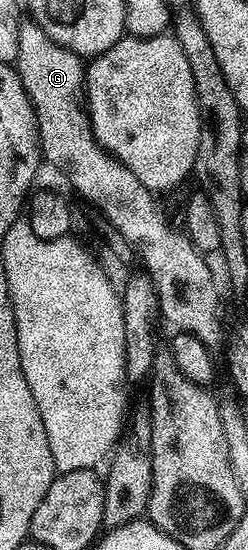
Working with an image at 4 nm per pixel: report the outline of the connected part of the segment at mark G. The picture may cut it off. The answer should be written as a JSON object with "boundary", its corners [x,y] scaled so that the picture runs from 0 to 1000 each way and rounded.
{"boundary":[[[133,38],[93,40],[89,51],[81,53],[81,96],[65,109],[65,127],[81,147],[97,155],[97,162],[113,169],[121,178],[121,189],[137,200],[137,211],[145,213],[145,227],[153,229],[153,264],[161,269],[161,282],[173,291],[185,289],[222,304],[234,311],[254,311],[266,316],[266,325],[335,355],[339,360],[355,362],[427,396],[423,404],[440,411],[460,413],[484,425],[492,425],[552,458],[589,469],[589,478],[605,487],[597,487],[597,496],[617,507],[629,525],[637,527],[637,545],[645,547],[645,562],[653,564],[653,580],[665,585],[685,585],[706,604],[770,609],[790,613],[790,620],[806,620],[851,642],[875,640],[899,629],[903,615],[895,616],[895,565],[879,560],[879,522],[863,516],[863,500],[847,495],[847,485],[831,480],[839,475],[835,465],[815,462],[766,442],[762,431],[750,429],[730,418],[681,420],[669,415],[669,405],[653,400],[653,391],[637,385],[637,376],[621,365],[629,362],[625,349],[597,345],[581,336],[565,336],[565,329],[548,324],[548,315],[532,315],[532,307],[516,307],[516,300],[500,300],[484,295],[464,282],[444,280],[444,276],[423,275],[407,262],[395,260],[391,249],[379,245],[379,235],[363,225],[363,204],[347,189],[347,122],[339,120],[335,102],[290,96],[274,89],[258,89],[226,75],[210,75],[210,67],[194,67],[194,60],[177,60],[177,53],[161,53],[149,42]]]}

